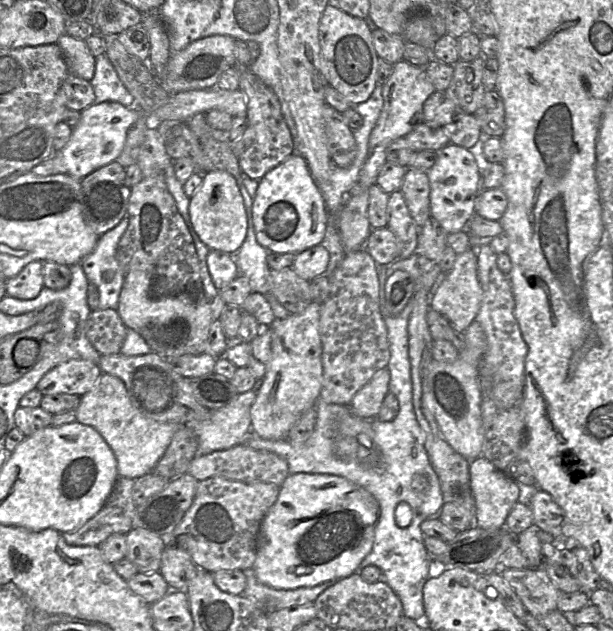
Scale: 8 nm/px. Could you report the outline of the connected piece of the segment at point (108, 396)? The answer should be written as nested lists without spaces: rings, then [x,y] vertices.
[[[102,373],[93,388],[80,397],[75,409],[76,421],[93,427],[112,450],[118,476],[136,479],[153,471],[179,427],[175,423],[156,422],[143,416],[131,403],[123,381]]]

